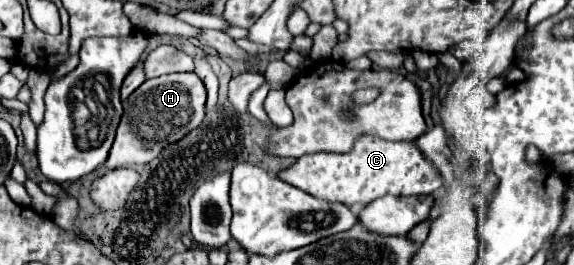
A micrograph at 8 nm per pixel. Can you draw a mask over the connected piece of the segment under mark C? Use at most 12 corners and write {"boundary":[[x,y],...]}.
{"boundary":[[363,136],[277,176],[325,202],[421,196],[441,174],[415,142]]}

